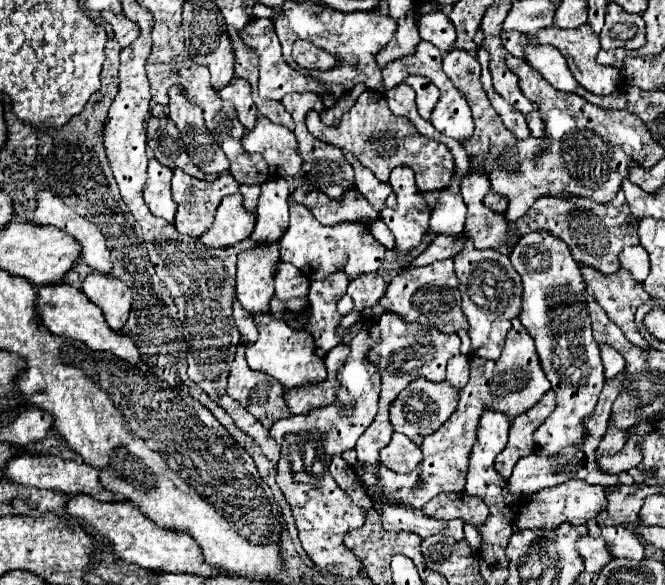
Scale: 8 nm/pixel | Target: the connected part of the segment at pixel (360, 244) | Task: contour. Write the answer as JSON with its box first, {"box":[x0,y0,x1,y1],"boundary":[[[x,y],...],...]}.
{"box":[280,204,386,280],"boundary":[[[295,204],[289,209],[289,226],[280,239],[280,256],[282,262],[294,264],[308,280],[326,280],[332,272],[344,270],[350,278],[360,276],[364,272],[378,272],[384,262],[386,248],[370,234],[370,228],[362,222],[338,222],[334,226],[322,226],[311,212],[300,204]]]}

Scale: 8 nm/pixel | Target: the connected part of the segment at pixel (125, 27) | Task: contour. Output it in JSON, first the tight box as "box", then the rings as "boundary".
{"box":[102,12,140,48],"boundary":[[[102,12],[102,16],[112,24],[112,30],[116,32],[116,38],[118,38],[118,42],[120,42],[122,48],[130,46],[130,44],[140,36],[138,24],[134,24],[134,22],[128,20],[126,16],[122,16],[122,14],[112,14],[112,12]]]}

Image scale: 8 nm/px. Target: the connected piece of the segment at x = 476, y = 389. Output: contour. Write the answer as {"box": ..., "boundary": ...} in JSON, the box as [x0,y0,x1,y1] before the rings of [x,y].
{"box":[380,318,550,508],"boundary":[[[518,318],[512,320],[512,328],[506,336],[502,356],[498,360],[483,360],[472,356],[470,360],[470,379],[460,390],[460,400],[456,412],[442,424],[440,430],[424,438],[420,446],[424,452],[424,460],[420,468],[412,474],[394,474],[388,468],[380,466],[380,488],[384,488],[384,496],[392,502],[408,504],[412,508],[422,508],[428,500],[438,496],[440,492],[462,492],[468,474],[468,456],[472,444],[476,440],[476,430],[482,412],[494,410],[506,414],[510,420],[528,412],[550,390],[550,382],[540,366],[534,340],[520,324]]]}

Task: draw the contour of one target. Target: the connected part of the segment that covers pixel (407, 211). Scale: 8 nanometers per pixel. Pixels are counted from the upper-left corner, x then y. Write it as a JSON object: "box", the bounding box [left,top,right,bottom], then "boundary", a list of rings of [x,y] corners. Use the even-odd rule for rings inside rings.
{"box":[380,168,432,254],"boundary":[[[394,168],[392,176],[390,176],[390,186],[396,194],[396,206],[394,208],[384,208],[380,212],[382,220],[386,222],[386,226],[392,230],[394,238],[396,238],[396,250],[400,254],[408,254],[412,248],[420,246],[422,240],[430,234],[430,212],[432,208],[428,206],[428,202],[424,200],[424,196],[418,192],[416,184],[414,184],[414,172],[412,168]]]}

